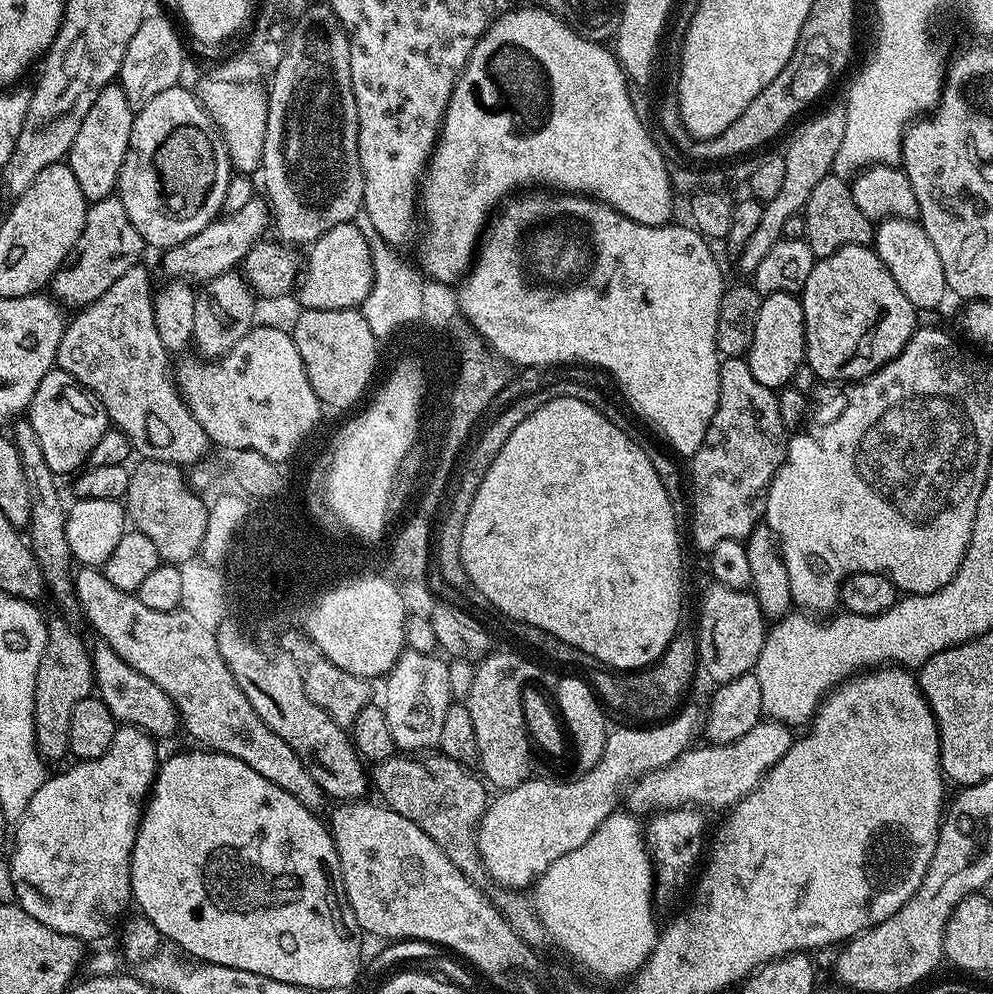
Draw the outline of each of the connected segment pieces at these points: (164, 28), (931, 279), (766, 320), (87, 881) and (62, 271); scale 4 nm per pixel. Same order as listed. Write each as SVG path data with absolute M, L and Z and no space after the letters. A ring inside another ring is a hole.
M145 16L134 38L130 38L130 46L126 46L126 58L122 58L120 67L118 83L126 94L126 102L130 102L132 109L139 110L146 106L146 102L150 102L150 98L162 94L162 90L177 87L178 73L185 59L184 44L175 26L164 16Z
M882 220L874 228L874 250L882 258L886 270L894 274L894 282L902 294L910 298L917 310L936 308L949 295L946 274L942 274L942 258L934 250L934 242L923 226L915 220Z
M779 292L763 297L758 310L758 322L754 322L754 342L746 357L750 374L762 386L779 390L791 385L794 370L804 359L804 305L799 295Z
M117 727L114 742L110 742L110 750L106 750L106 754L102 754L102 758L81 760L73 763L73 768L68 768L65 772L58 773L57 776L56 773L49 775L44 785L38 790L38 794L34 794L34 798L30 798L30 806L26 806L24 813L15 821L14 835L10 840L12 860L10 859L8 864L16 891L15 903L19 904L22 910L26 910L26 914L30 914L30 918L38 918L38 922L42 922L42 926L50 926L50 930L54 930L58 934L70 934L81 942L89 942L88 940L102 939L115 926L116 919L127 910L128 904L130 908L132 900L130 862L132 861L136 832L140 828L140 817L144 814L144 805L151 793L152 782L156 778L158 767L156 744L157 741L140 728Z
M119 195L93 200L88 205L88 217L78 242L74 242L70 254L62 262L60 269L52 275L51 295L65 309L84 308L102 298L102 294L106 294L106 290L110 290L110 286L114 286L114 282L118 282L118 278L126 274L126 270L141 263L140 255L143 252L146 252L144 240L138 230L134 230L134 222L130 222L126 206L122 206Z

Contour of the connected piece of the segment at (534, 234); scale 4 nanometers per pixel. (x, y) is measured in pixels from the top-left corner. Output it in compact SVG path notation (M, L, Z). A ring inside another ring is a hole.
M528 190L523 194L513 195L503 208L504 213L497 220L495 217L491 221L478 245L481 253L488 252L488 260L483 254L477 255L470 271L458 284L458 299L468 307L468 313L476 319L476 325L485 331L484 336L490 333L492 339L498 342L501 352L510 354L516 360L525 360L528 365L597 364L598 367L605 368L616 379L617 386L624 391L633 410L641 412L672 443L671 451L681 452L684 458L693 456L698 446L702 446L702 438L706 438L706 430L718 406L718 374L722 357L716 350L716 331L718 306L722 306L726 281L724 272L712 253L713 245L695 227L683 228L677 222L662 224L659 228L646 226L615 212L609 204L604 204L601 200L579 194Z

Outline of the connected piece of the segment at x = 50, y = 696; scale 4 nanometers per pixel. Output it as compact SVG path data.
M68 620L47 621L48 644L44 648L41 664L38 666L36 684L36 708L33 710L36 749L45 762L60 760L69 755L70 714L82 698L93 695L92 653L84 645L82 637Z

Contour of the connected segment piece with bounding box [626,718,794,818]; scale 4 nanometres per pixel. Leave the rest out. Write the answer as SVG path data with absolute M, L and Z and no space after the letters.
M764 718L752 730L729 744L705 743L705 748L693 746L683 752L665 768L650 770L627 789L626 805L629 813L644 818L649 814L665 812L667 808L731 809L750 790L762 782L762 778L790 750L794 739L791 727L777 720Z

